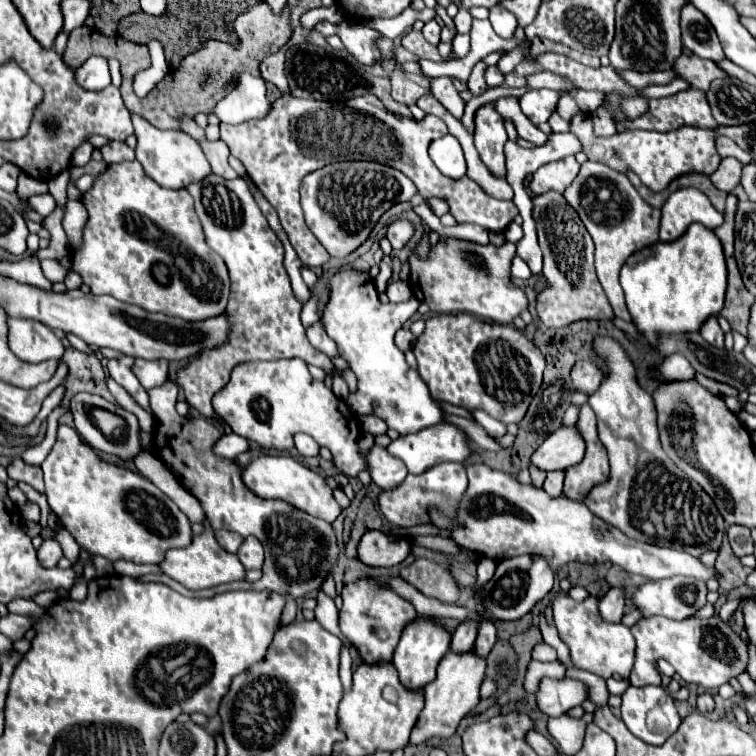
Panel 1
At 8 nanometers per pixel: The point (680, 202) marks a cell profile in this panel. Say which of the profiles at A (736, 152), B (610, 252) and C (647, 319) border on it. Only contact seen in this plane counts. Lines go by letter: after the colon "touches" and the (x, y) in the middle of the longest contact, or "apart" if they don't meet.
A: apart
B: touches (659, 224)
C: touches (686, 229)

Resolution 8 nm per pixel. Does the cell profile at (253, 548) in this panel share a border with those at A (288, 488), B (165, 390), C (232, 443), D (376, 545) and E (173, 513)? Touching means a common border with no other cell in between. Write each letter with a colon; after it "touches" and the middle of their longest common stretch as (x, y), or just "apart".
A: apart
B: touches (261, 545)
C: apart
D: apart
E: apart

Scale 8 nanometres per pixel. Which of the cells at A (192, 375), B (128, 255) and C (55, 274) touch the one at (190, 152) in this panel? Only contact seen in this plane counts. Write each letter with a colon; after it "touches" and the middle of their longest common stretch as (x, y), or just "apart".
A: touches (198, 180)
B: touches (154, 179)
C: apart

